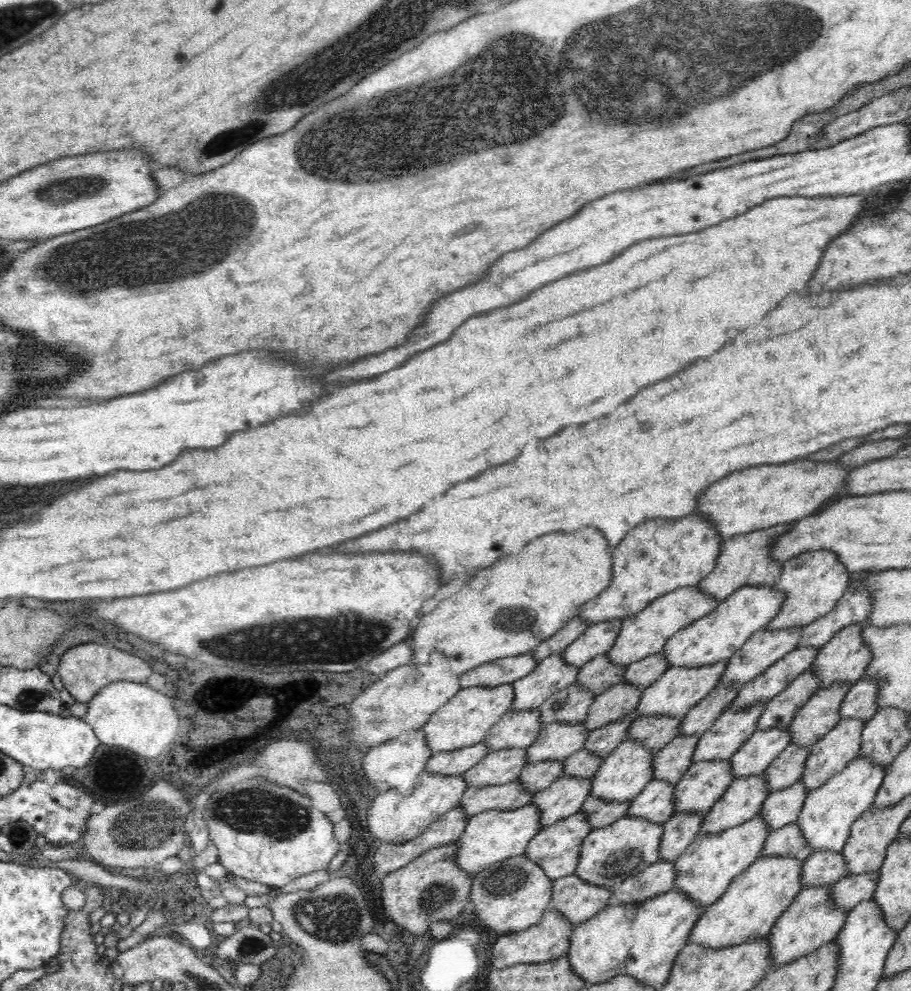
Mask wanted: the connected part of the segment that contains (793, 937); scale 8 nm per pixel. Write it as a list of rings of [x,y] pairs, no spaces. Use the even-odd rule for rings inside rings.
[[[822,884],[819,887],[803,889],[782,914],[782,917],[776,920],[776,924],[767,934],[770,942],[770,958],[774,965],[772,970],[814,952],[820,945],[828,941],[834,941],[845,924],[848,911],[846,908],[838,908],[830,892],[833,892],[833,884]]]

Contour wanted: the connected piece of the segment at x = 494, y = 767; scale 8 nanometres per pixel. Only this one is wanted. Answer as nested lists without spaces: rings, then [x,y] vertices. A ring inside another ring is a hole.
[[[525,748],[489,751],[484,759],[465,772],[466,785],[478,788],[510,783],[521,776],[526,765]]]

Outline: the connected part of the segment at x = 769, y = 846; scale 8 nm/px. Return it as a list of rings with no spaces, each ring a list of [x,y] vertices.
[[[790,823],[768,834],[760,857],[792,855],[804,860],[813,853],[810,843],[804,839],[798,823]]]

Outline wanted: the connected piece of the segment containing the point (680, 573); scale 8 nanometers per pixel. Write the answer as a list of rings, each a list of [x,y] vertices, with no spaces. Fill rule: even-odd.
[[[698,513],[680,518],[655,518],[636,526],[626,540],[612,549],[612,582],[598,596],[585,602],[577,616],[591,625],[608,620],[624,621],[675,588],[698,585],[714,570],[721,554],[724,543],[717,529],[714,521]]]

